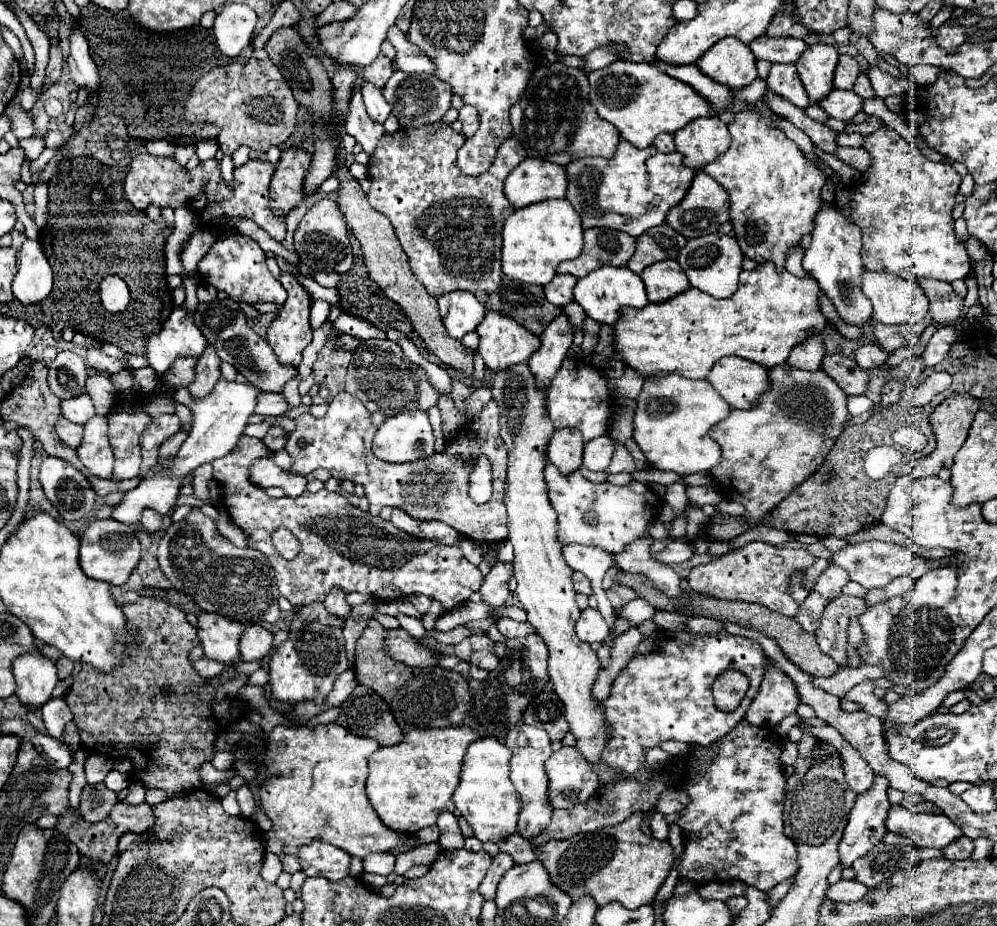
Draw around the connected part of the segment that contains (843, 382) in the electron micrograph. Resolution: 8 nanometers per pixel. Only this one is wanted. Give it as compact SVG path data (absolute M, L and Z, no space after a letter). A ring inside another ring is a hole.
M832 354L822 358L822 372L826 372L848 396L850 394L864 394L868 386L868 374L858 368L858 364L842 354Z

